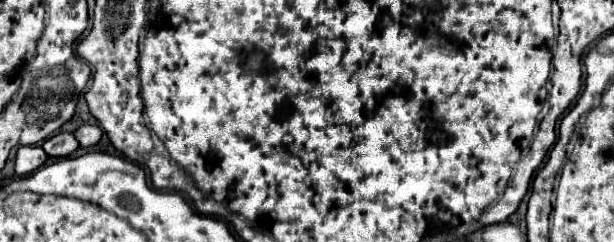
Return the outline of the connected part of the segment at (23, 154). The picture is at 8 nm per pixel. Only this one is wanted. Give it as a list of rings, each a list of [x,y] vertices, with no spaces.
[[[33,145],[33,147],[19,147],[17,151],[17,175],[27,175],[39,167],[43,167],[47,161],[47,155],[43,151],[43,147]]]

